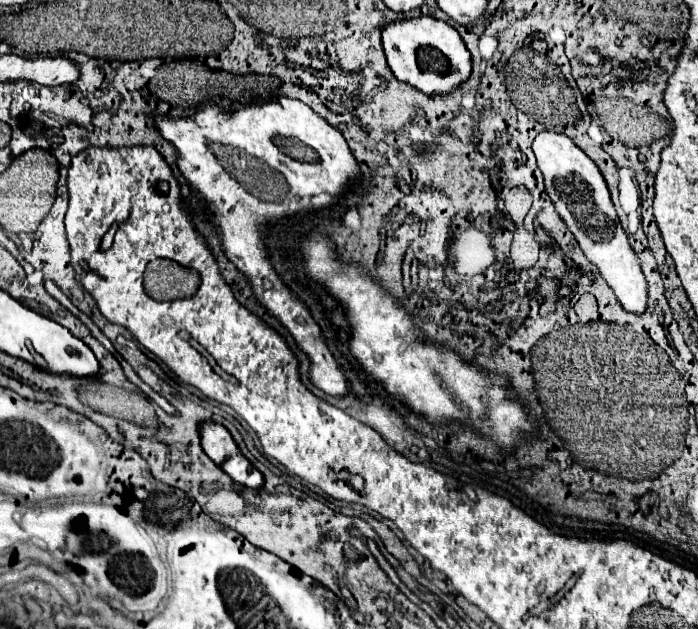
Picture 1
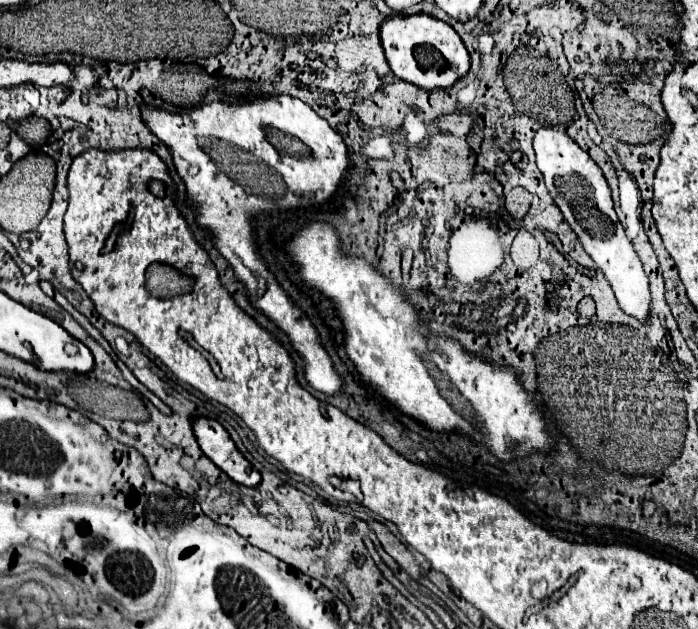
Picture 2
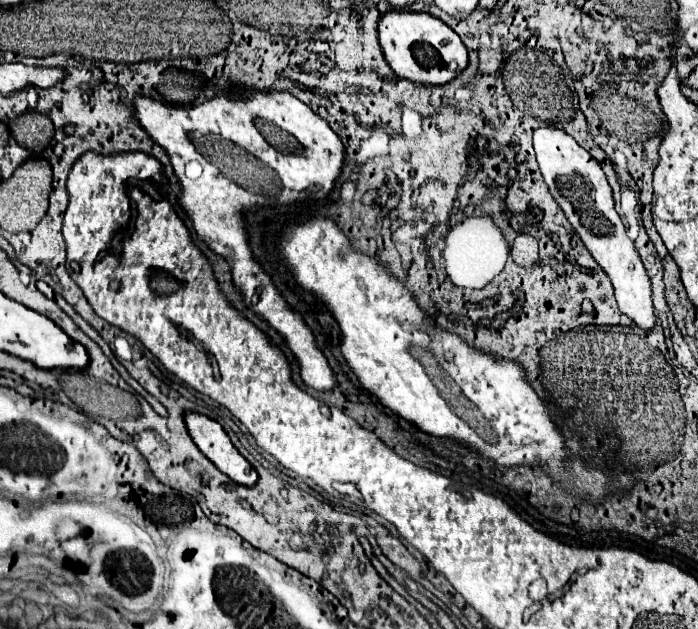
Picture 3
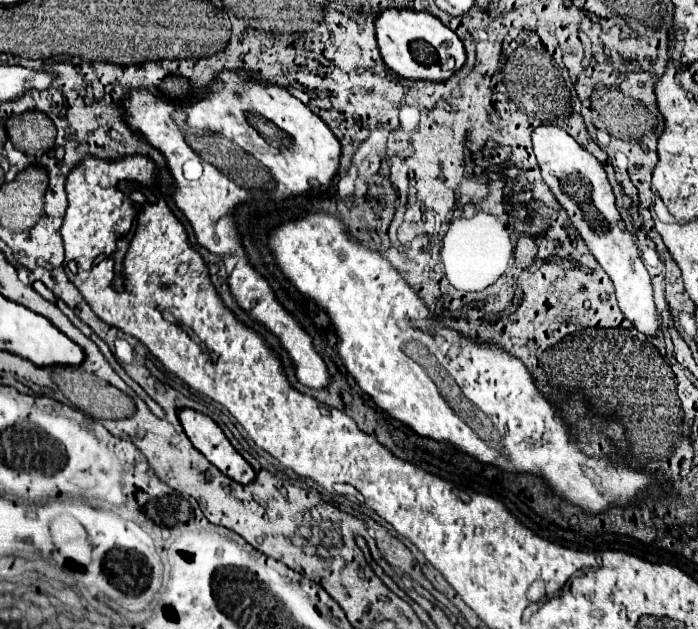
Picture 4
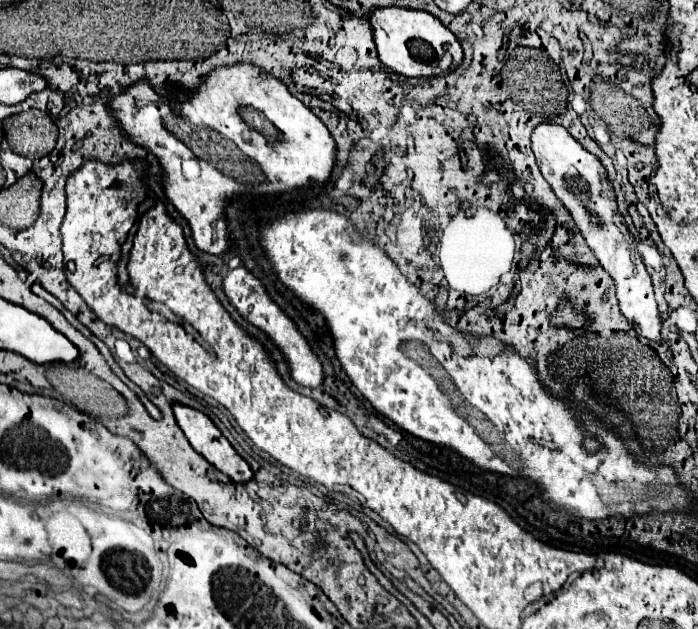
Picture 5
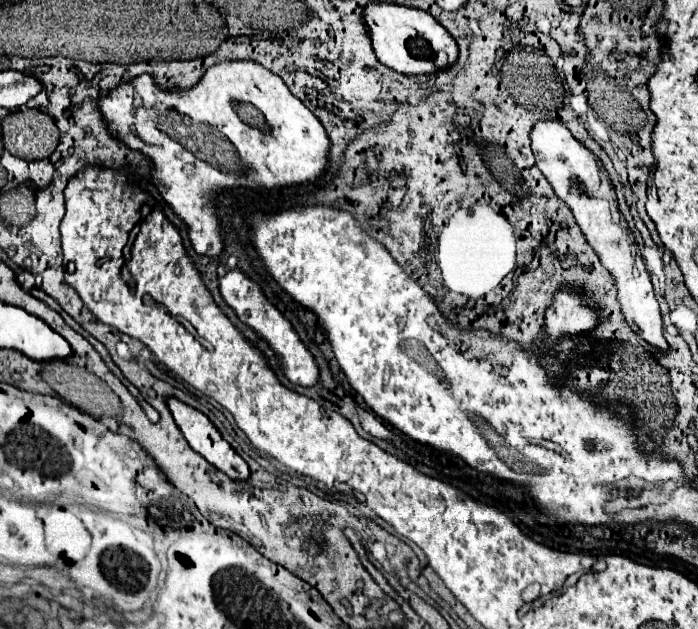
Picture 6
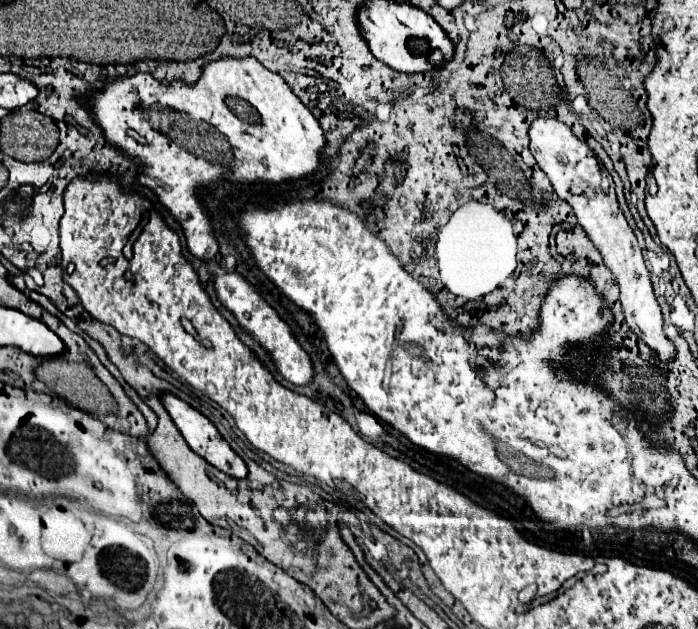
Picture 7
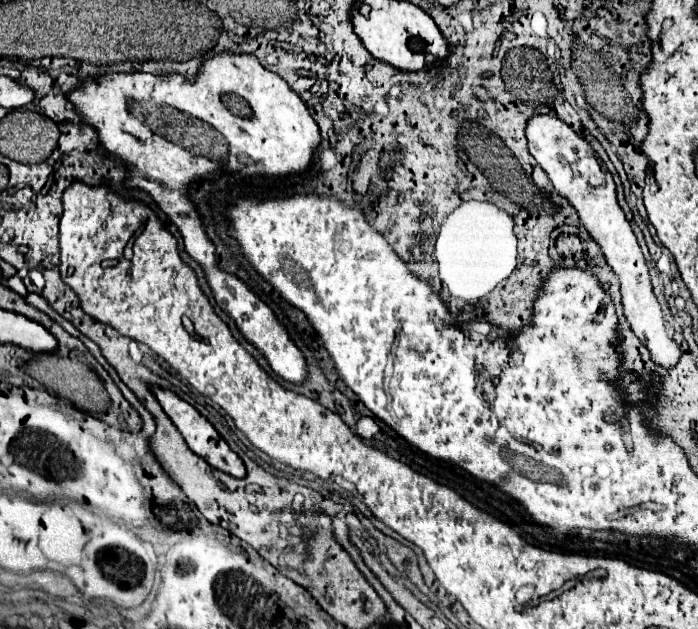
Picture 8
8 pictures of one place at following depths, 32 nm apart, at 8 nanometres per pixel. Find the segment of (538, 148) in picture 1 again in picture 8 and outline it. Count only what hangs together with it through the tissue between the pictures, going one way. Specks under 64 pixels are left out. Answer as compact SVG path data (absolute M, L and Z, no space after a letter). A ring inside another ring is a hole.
M534 114L526 122L526 138L528 138L530 154L536 158L536 162L542 166L542 170L548 174L548 178L554 184L554 188L558 190L558 194L564 196L576 208L582 224L586 226L590 236L598 242L598 246L602 248L602 252L606 256L608 266L618 276L620 290L622 290L624 316L626 316L632 332L648 348L650 360L662 368L674 368L678 364L682 352L680 352L680 346L666 332L666 320L664 320L660 304L652 292L646 260L642 256L638 240L636 240L622 208L618 206L612 174L596 158L596 152L592 150L592 146L580 134L576 134L566 122L558 120L556 116Z

